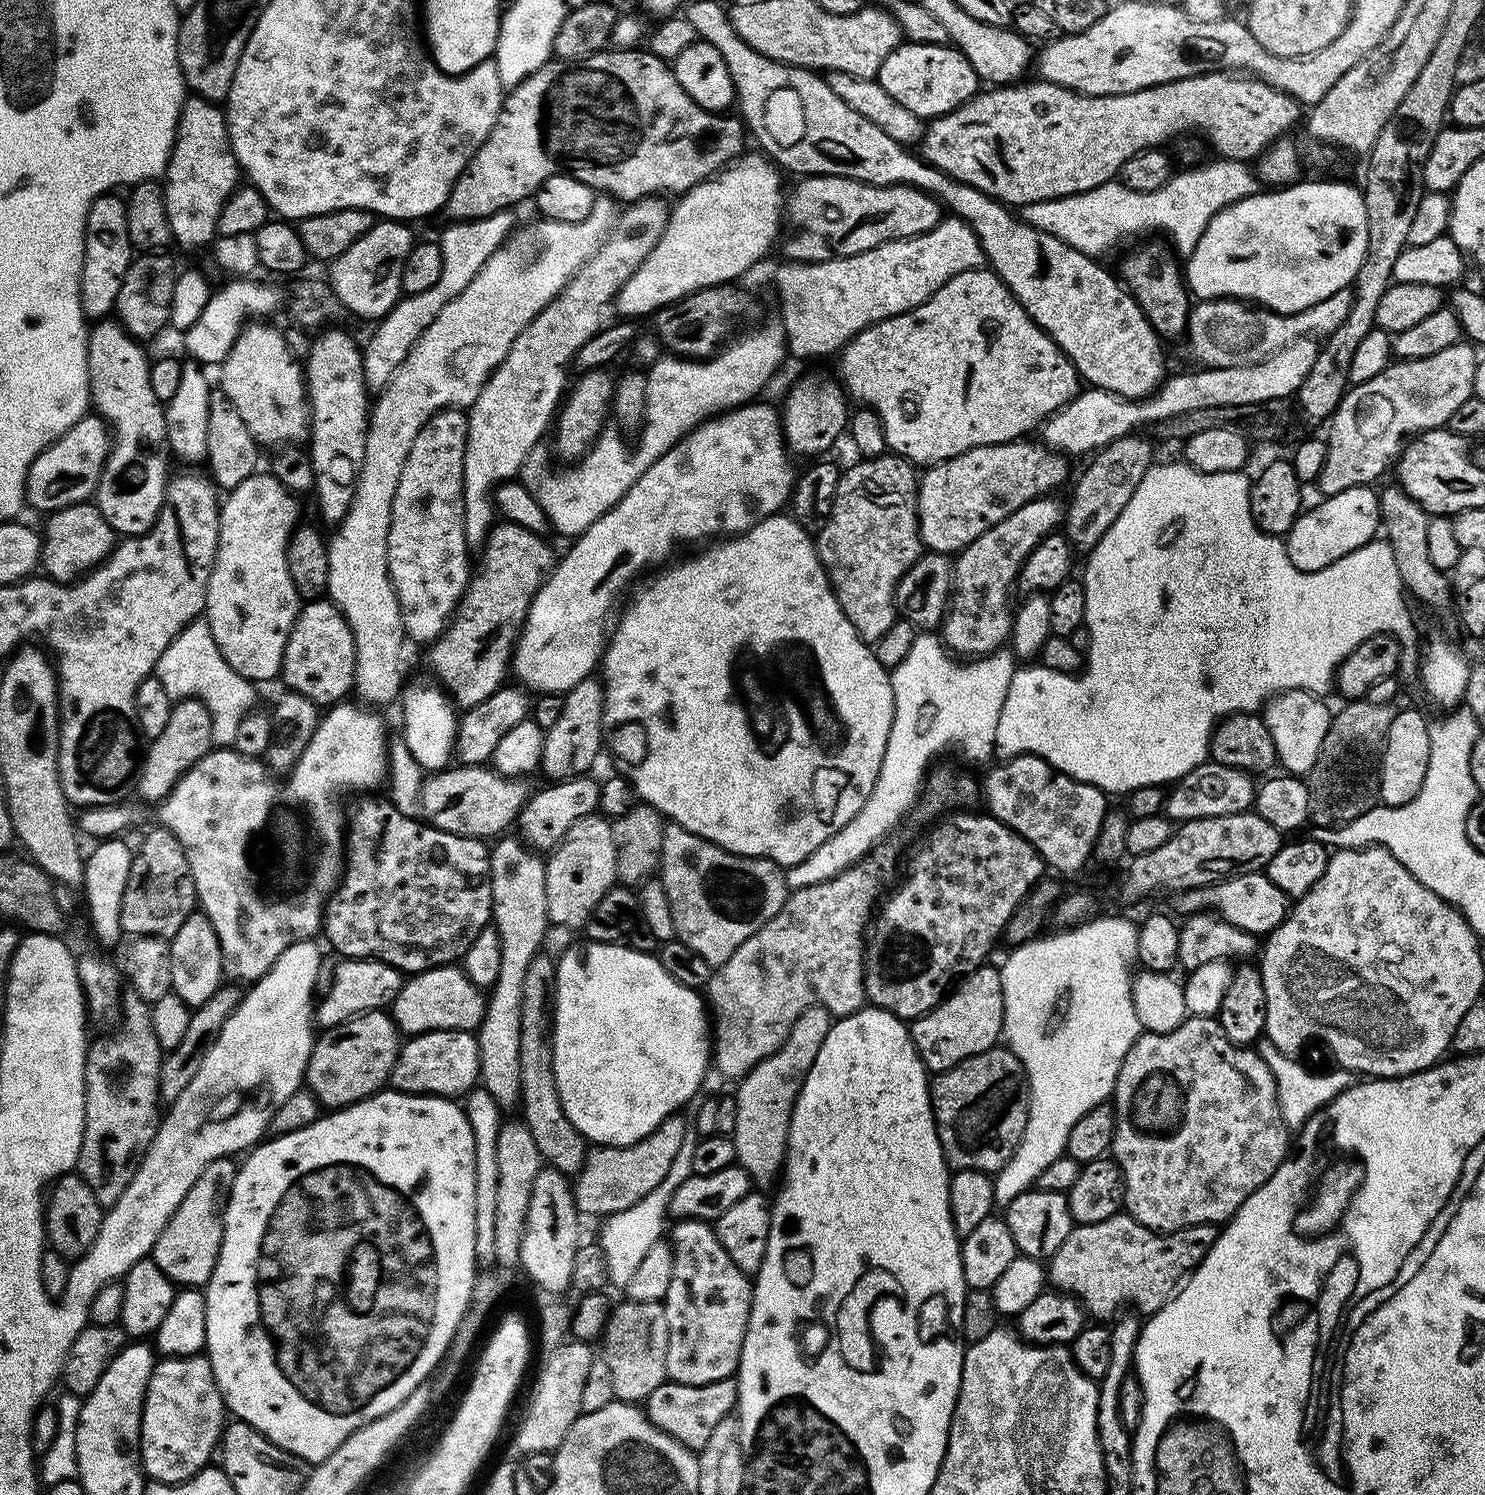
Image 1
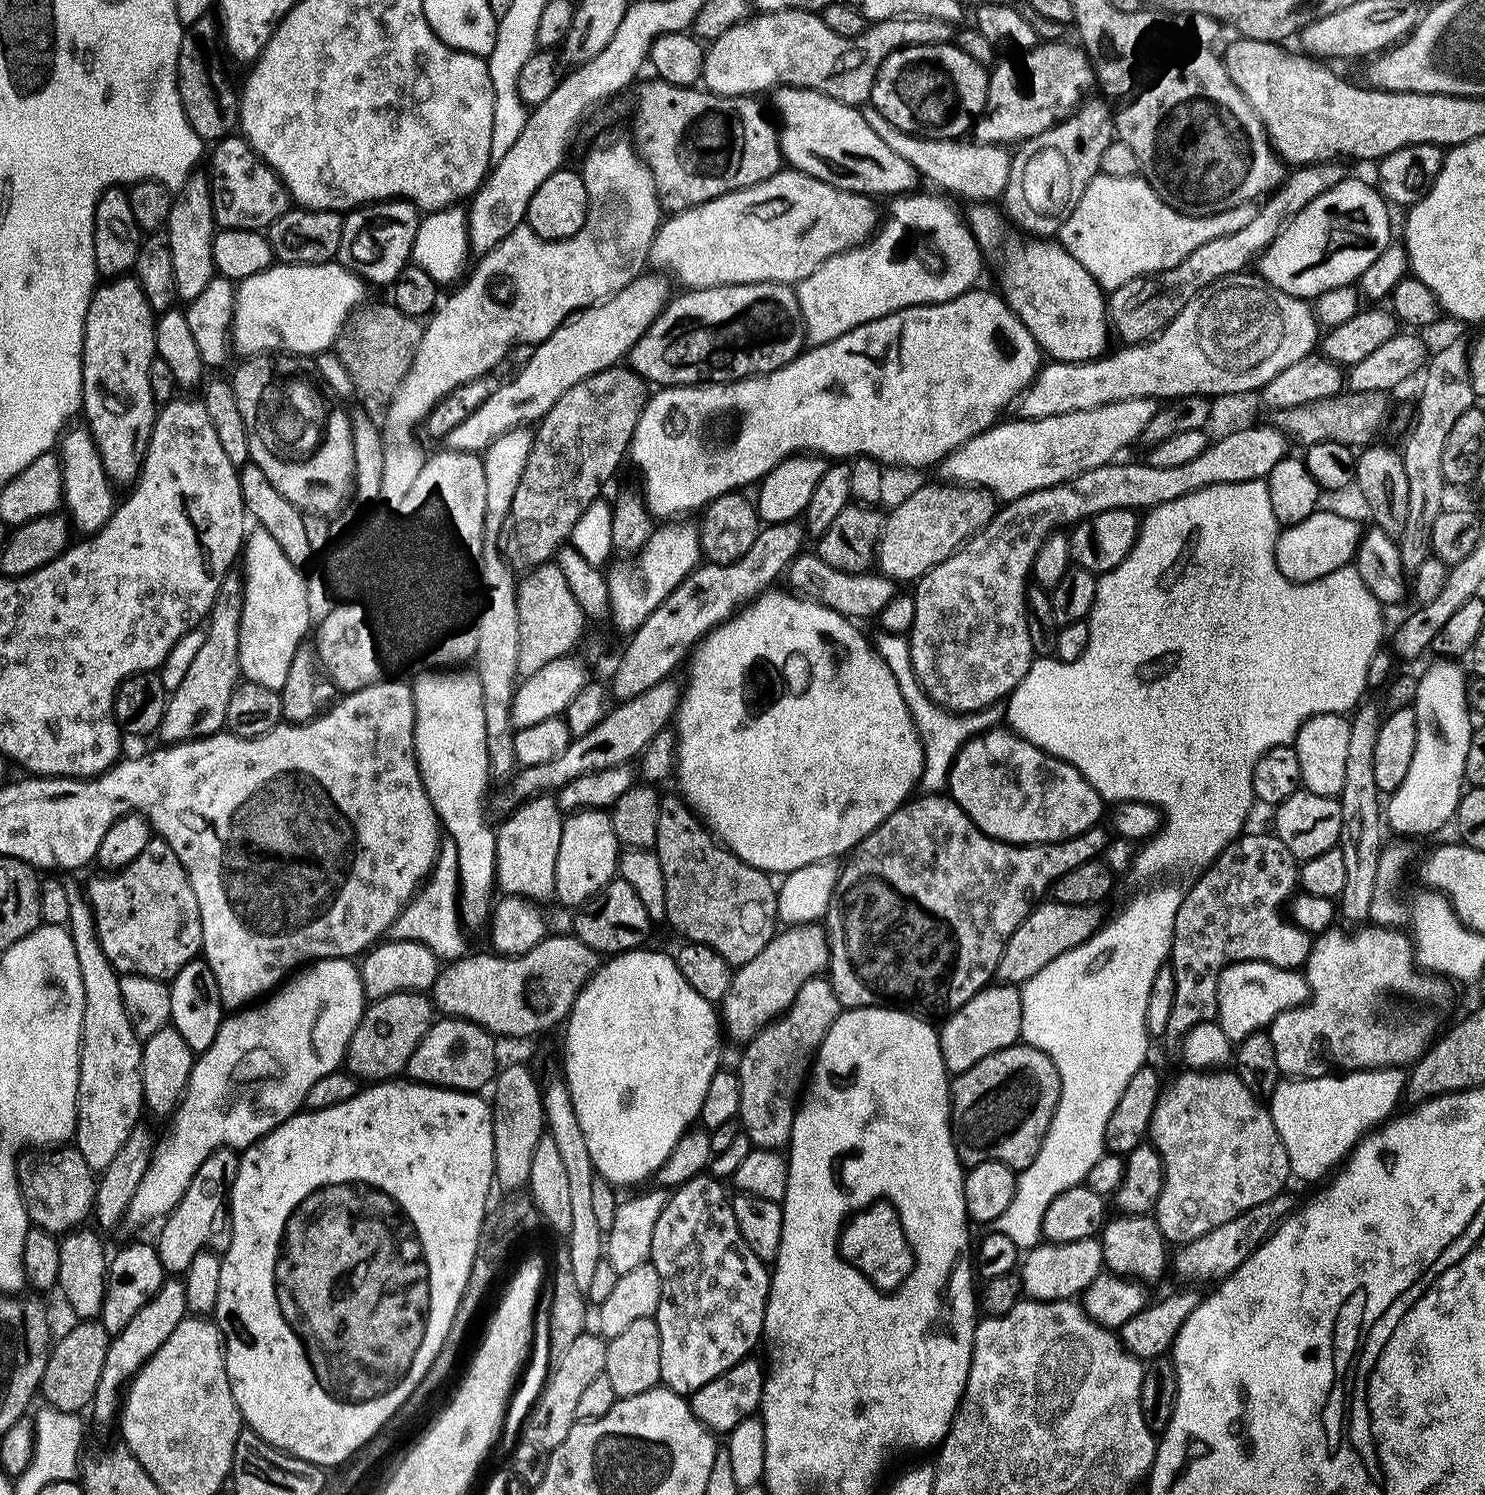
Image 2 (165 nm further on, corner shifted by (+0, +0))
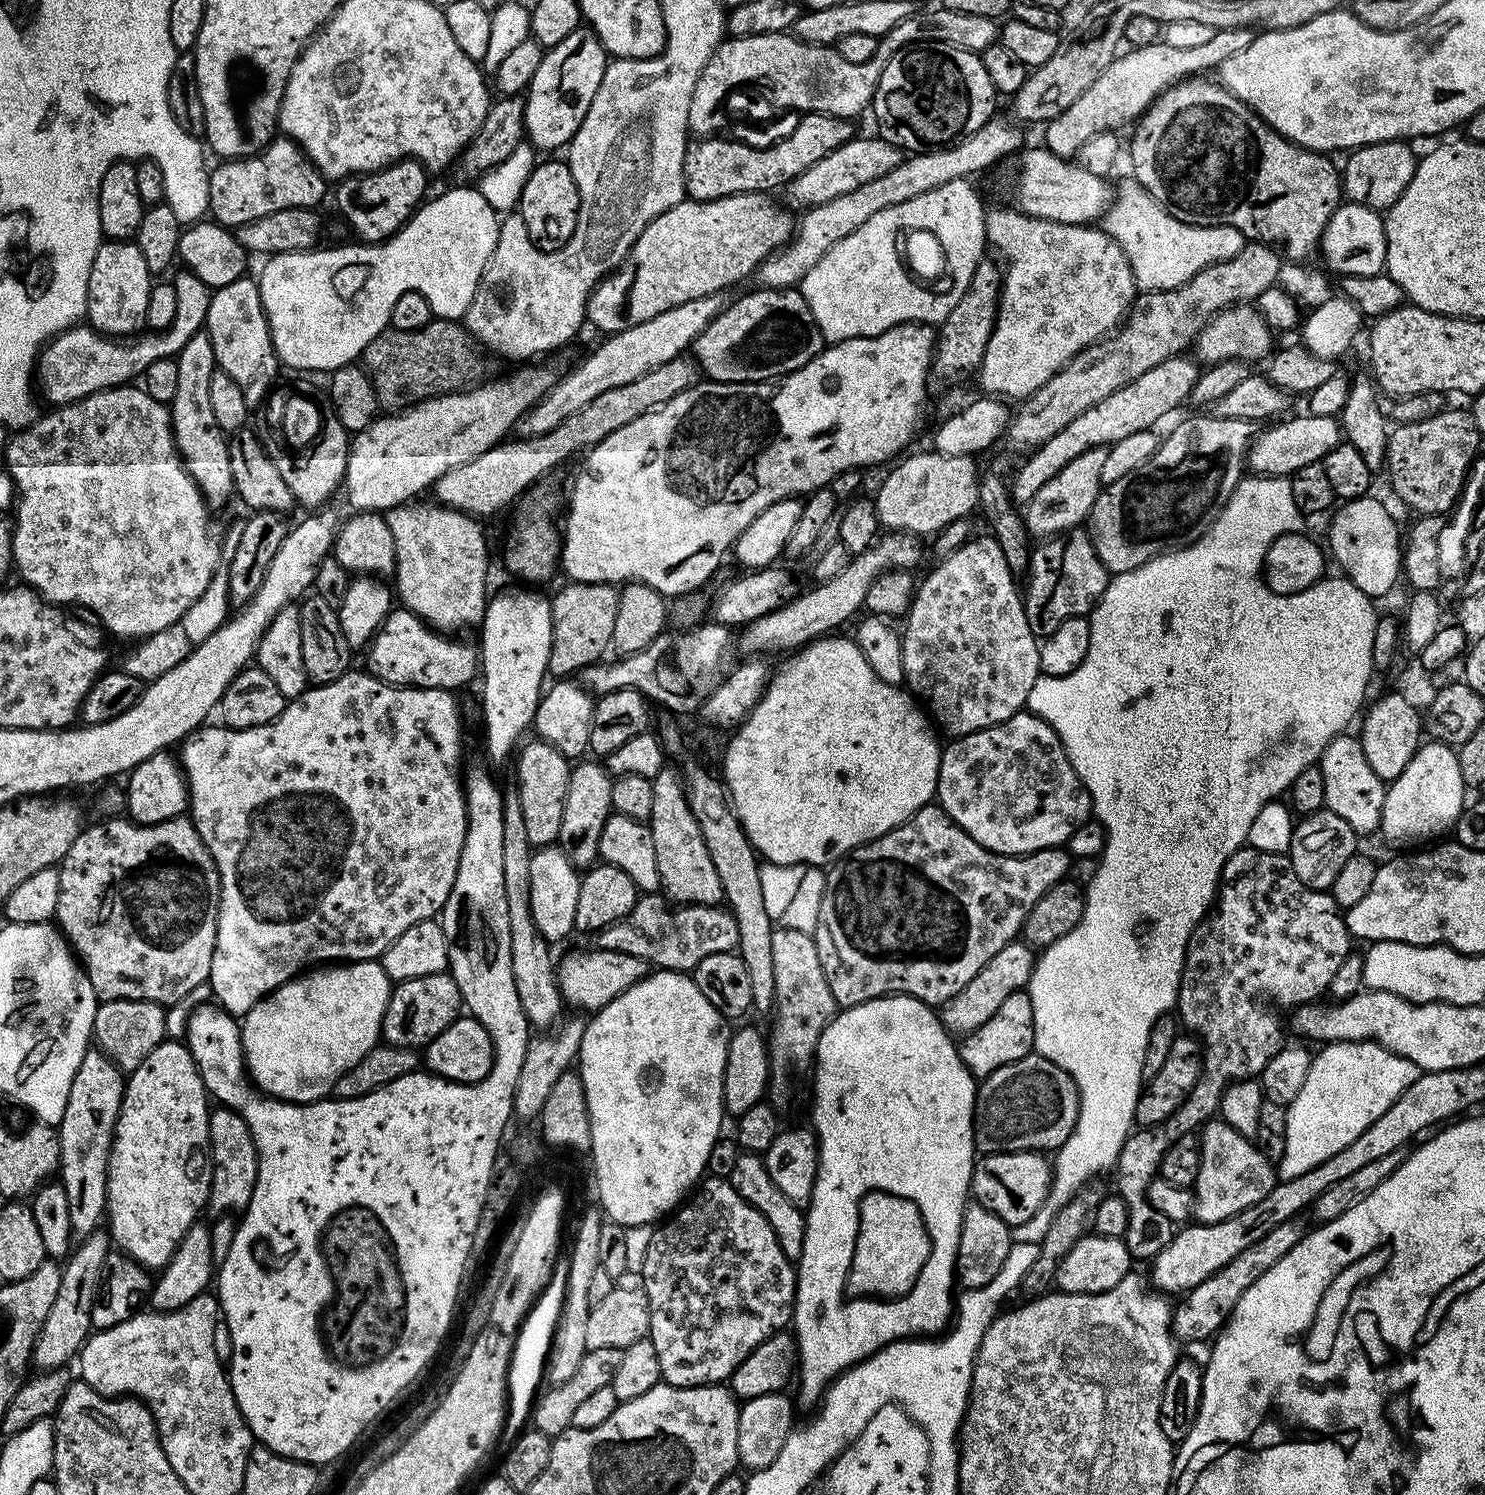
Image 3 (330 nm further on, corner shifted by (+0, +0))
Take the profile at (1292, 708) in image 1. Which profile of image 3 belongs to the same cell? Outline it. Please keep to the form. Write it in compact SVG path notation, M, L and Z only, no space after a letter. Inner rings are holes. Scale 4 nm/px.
M1348 735L1335 736L1318 761L1322 782L1326 786L1324 808L1338 814L1338 818L1342 818L1342 822L1349 824L1357 834L1375 833L1384 809L1386 784L1378 778L1378 774L1374 774L1374 770L1370 770L1370 762L1366 762L1366 754L1362 754L1359 739Z

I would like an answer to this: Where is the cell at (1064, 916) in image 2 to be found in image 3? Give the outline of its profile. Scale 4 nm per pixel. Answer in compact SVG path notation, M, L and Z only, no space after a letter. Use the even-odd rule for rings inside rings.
M1013 942L1002 946L1002 950L998 950L998 954L994 954L994 958L990 958L990 962L986 962L986 966L982 970L978 970L978 974L974 974L974 978L970 978L967 986L962 986L960 993L954 998L950 998L948 1003L939 1009L938 1015L944 1027L948 1029L949 1033L960 1038L967 1036L969 1032L978 1030L978 1026L982 1026L982 1022L994 1018L998 1006L1002 1006L1002 1002L1006 1002L1006 998L1010 998L1010 994L1027 989L1033 967L1034 952L1027 944Z

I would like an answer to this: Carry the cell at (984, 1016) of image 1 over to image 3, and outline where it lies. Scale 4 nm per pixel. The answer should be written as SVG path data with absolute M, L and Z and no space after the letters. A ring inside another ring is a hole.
M1024 990L1010 994L1010 998L1006 998L1006 1002L1002 1002L1002 1006L998 1006L994 1018L982 1022L982 1026L978 1026L978 1030L969 1032L958 1044L962 1062L977 1078L994 1074L994 1070L998 1070L1002 1066L1010 1066L1010 1062L1018 1062L1018 1058L1033 1055L1035 1046L1034 1006L1032 999Z

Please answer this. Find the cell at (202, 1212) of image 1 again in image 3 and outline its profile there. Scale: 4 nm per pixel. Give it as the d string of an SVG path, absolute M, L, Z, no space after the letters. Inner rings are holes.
M216 1106L209 1111L208 1151L212 1162L212 1192L208 1196L207 1211L212 1214L243 1213L254 1194L258 1158L250 1126L233 1108Z

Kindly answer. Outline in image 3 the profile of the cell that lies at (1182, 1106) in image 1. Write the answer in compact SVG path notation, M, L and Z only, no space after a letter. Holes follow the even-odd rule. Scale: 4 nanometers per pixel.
M1213 1118L1199 1129L1200 1165L1194 1185L1192 1216L1195 1223L1213 1224L1234 1218L1246 1206L1262 1202L1278 1182L1278 1172L1273 1161L1260 1153L1259 1147L1249 1137L1238 1134L1234 1126Z

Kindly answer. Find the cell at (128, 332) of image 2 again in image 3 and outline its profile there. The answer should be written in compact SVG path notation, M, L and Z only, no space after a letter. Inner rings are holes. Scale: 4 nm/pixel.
M105 239L98 254L94 254L94 266L90 266L87 323L105 336L135 337L146 325L146 306L153 283L153 273L149 272L146 258L142 258L142 250L138 250L135 242Z

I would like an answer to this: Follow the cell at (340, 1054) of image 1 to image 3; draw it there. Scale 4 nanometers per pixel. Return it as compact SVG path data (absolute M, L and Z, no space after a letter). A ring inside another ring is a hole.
M448 972L430 974L426 978L401 980L388 997L386 1014L382 1018L382 1040L385 1044L403 1048L423 1049L431 1040L438 1038L450 1022L460 1019L462 1003L458 985Z

